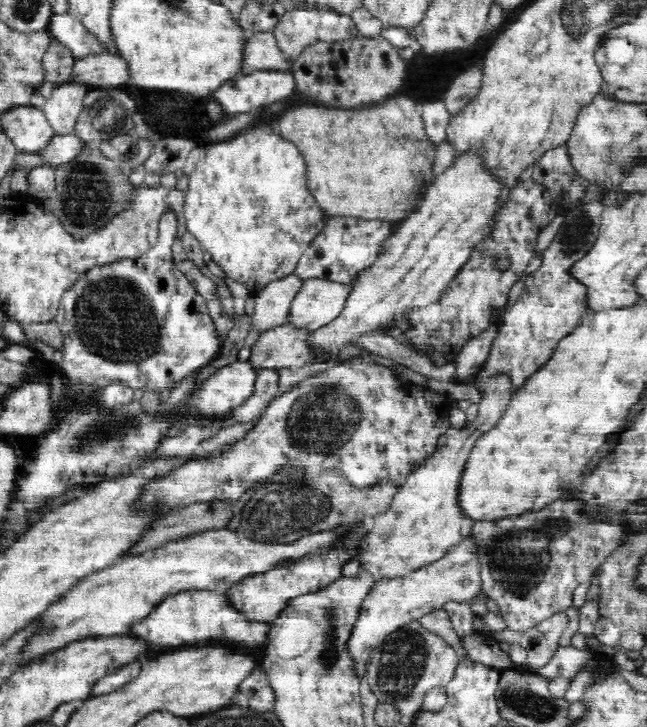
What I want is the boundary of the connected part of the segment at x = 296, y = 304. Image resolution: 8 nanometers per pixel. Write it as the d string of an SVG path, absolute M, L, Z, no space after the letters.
M320 279L301 281L300 288L290 302L285 324L306 331L320 328L336 318L348 292L350 284Z

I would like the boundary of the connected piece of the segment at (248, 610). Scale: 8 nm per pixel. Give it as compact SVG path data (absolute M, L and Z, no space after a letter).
M338 548L334 552L328 552L328 555L304 556L304 558L292 562L286 567L279 567L265 574L241 579L224 592L224 599L245 620L254 623L264 623L270 626L280 618L284 608L288 607L290 599L318 592L325 585L339 578L341 576L342 564L348 562L350 558L351 554L347 550L343 550L343 548Z

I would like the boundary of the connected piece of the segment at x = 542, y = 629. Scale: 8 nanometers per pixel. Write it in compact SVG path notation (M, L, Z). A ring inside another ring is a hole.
M568 610L554 614L550 619L540 622L538 626L525 633L510 632L510 630L500 630L500 632L490 632L481 617L474 617L473 629L488 635L492 635L499 642L507 642L509 645L520 644L527 650L527 665L534 668L544 666L557 649L556 640L562 634L562 630L569 622Z

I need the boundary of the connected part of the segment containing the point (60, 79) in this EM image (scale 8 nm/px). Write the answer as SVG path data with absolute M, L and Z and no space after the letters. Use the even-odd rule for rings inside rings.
M51 39L41 63L45 81L56 85L70 82L74 62L75 59L68 48Z

